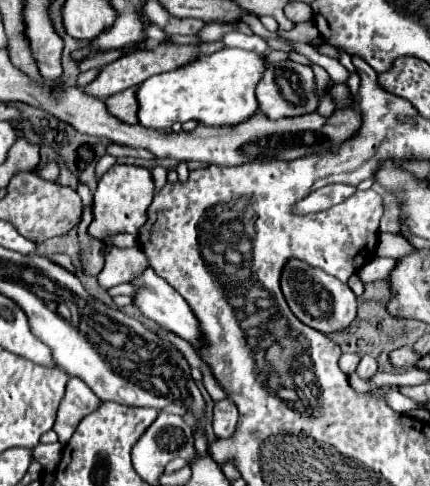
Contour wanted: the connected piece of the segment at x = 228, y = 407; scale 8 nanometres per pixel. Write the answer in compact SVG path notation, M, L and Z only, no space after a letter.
M221 400L213 408L213 430L217 438L231 438L237 426L237 408L229 400Z

